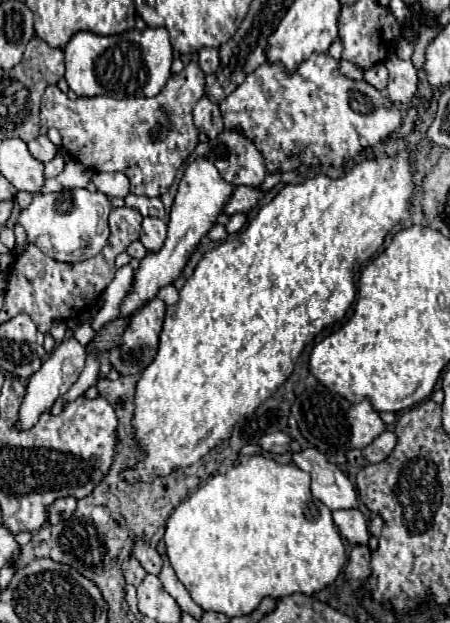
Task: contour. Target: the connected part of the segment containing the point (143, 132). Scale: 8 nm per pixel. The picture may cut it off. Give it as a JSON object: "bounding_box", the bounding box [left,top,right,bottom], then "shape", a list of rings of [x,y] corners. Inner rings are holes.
{"bounding_box":[41,63,205,197],"shape":[[[189,63],[181,73],[171,75],[163,91],[151,99],[113,99],[113,97],[77,97],[69,99],[57,85],[45,89],[41,99],[41,127],[59,129],[63,137],[63,147],[69,151],[73,159],[83,163],[91,171],[119,171],[125,173],[131,183],[133,195],[145,197],[161,197],[173,183],[183,161],[195,151],[199,139],[199,131],[193,125],[191,111],[193,103],[197,103],[205,95],[205,75],[199,71],[197,63]]]}

